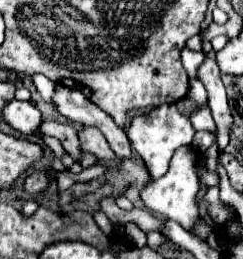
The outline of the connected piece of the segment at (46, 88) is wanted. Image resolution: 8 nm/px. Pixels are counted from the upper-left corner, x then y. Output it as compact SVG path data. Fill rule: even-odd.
M34 75L32 81L34 81L38 93L42 95L42 99L44 99L46 103L50 103L50 105L56 109L56 103L52 101L52 95L54 95L54 87L56 87L56 83L50 81L48 77L42 77L42 75Z

